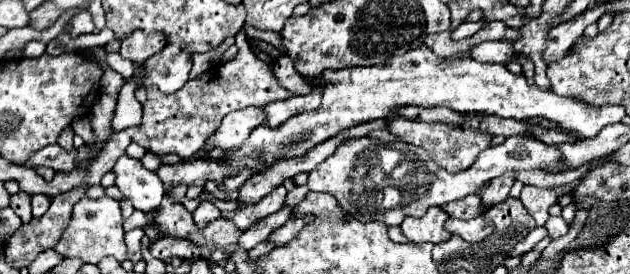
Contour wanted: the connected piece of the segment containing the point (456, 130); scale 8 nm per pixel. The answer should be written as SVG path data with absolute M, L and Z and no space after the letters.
M471 114L469 122L465 122L463 126L457 126L457 124L441 124L441 122L431 122L431 124L423 124L423 122L411 122L411 120L405 120L401 116L393 116L393 120L389 122L389 132L397 134L403 142L409 142L409 144L415 144L415 146L421 146L429 152L429 156L445 170L449 172L459 172L459 170L465 170L469 168L475 158L479 156L481 150L485 150L489 146L489 140L491 136L489 134L483 134L479 132L479 122L477 122L477 116Z

